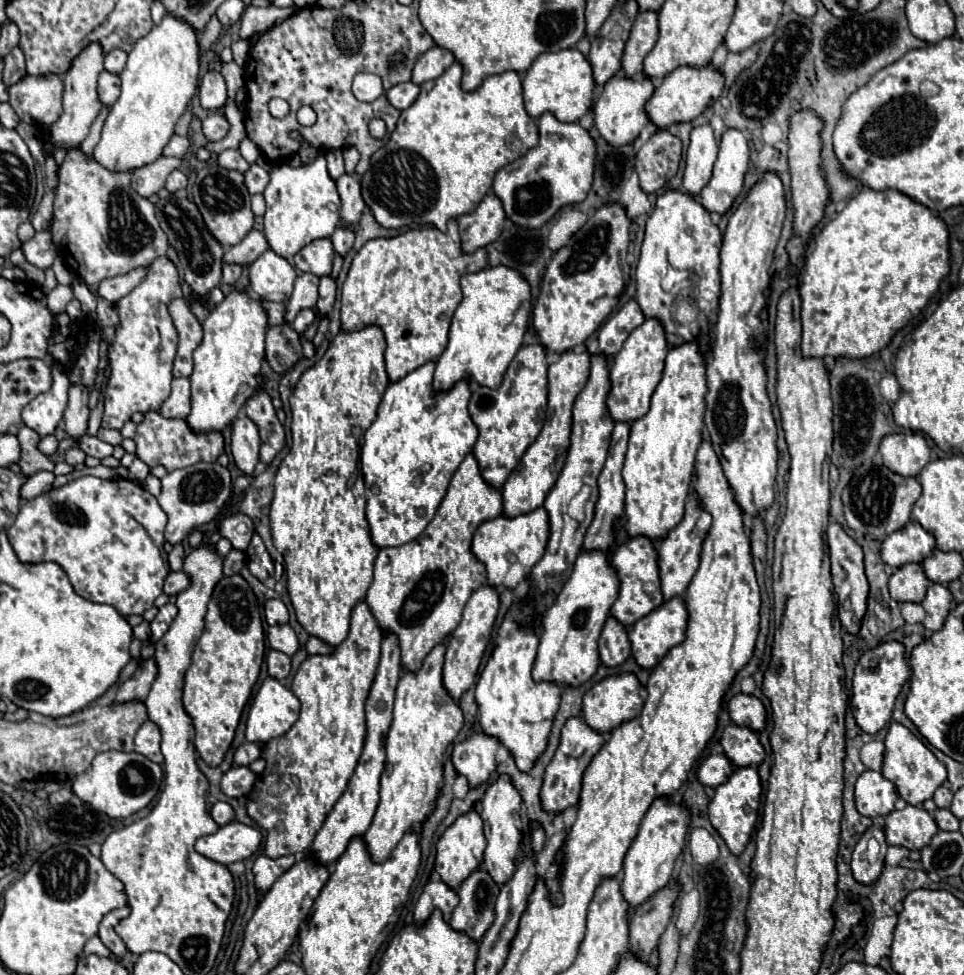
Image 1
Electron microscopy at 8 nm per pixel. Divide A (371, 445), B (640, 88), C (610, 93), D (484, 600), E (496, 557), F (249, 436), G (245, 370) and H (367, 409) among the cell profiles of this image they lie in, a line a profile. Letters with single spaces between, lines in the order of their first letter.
A
B C
D
E
F
G
H

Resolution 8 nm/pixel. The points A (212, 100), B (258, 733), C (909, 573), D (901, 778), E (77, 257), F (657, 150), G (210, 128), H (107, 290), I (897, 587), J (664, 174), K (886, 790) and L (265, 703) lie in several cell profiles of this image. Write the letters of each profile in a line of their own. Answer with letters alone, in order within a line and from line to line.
A
B L
C I
D
E
F J
G
H
K

